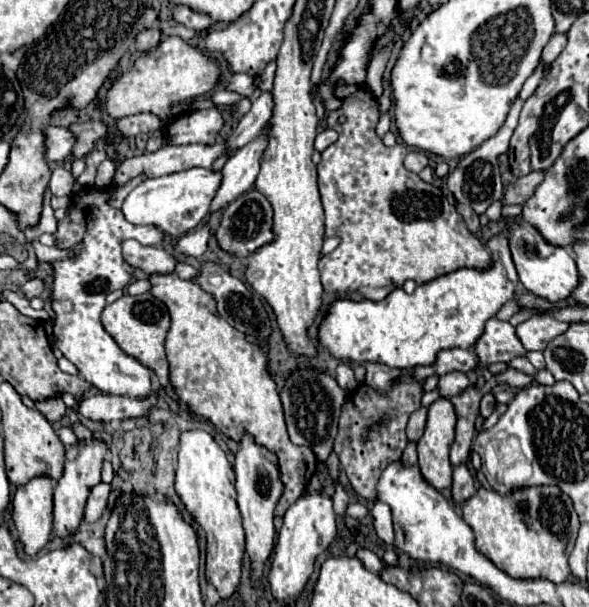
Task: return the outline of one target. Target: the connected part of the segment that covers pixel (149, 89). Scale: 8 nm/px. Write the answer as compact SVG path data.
M167 37L155 49L141 53L135 59L133 67L111 83L99 107L113 119L147 111L165 121L167 107L209 93L217 83L217 77L219 77L217 65L207 61L207 57L199 49L191 47L181 37Z

